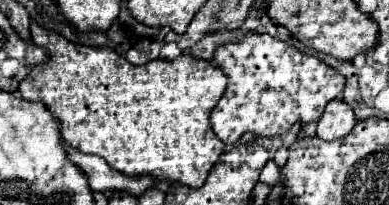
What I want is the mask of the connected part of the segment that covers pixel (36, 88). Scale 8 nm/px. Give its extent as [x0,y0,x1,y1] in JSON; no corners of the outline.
[19,28,227,188]

